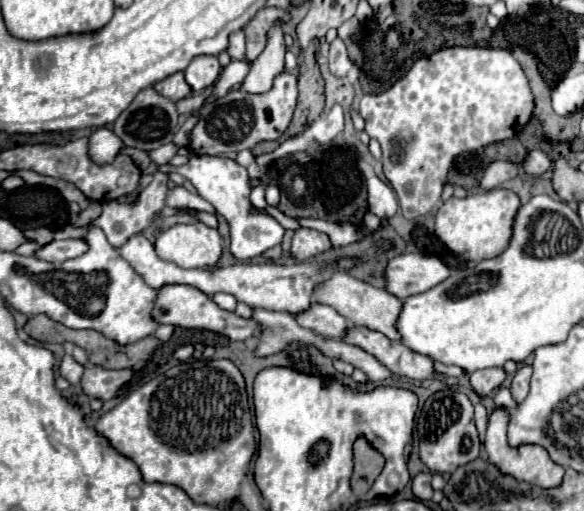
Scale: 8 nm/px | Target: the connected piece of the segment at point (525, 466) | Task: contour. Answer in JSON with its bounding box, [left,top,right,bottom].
[485,410,565,488]

